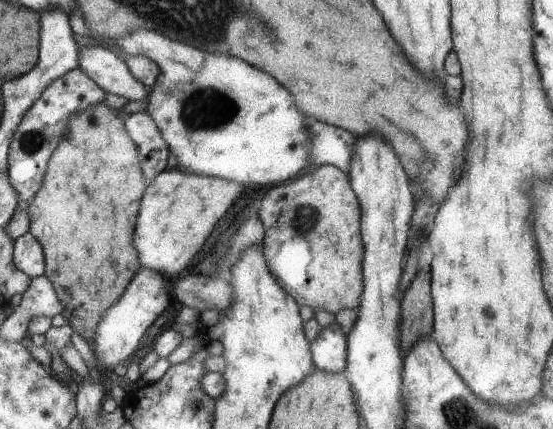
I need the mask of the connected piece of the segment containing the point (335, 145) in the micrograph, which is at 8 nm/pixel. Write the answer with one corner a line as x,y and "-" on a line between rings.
309,119
312,132
311,168
331,164
347,173
355,155
357,137
345,128

